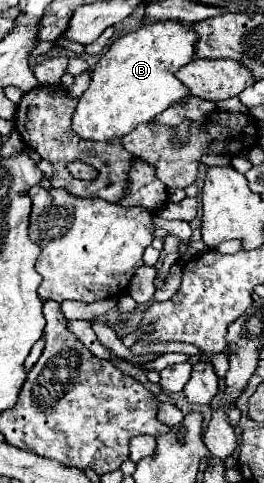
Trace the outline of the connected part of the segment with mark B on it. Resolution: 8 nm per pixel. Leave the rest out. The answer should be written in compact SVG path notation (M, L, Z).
M153 22L153 24L141 26L139 30L131 34L117 38L91 72L91 84L81 94L73 114L73 124L71 124L73 132L85 140L123 138L125 134L135 130L139 124L151 122L157 114L161 114L179 98L185 98L189 90L175 78L175 72L193 60L195 38L197 38L195 32L189 26L179 22Z

